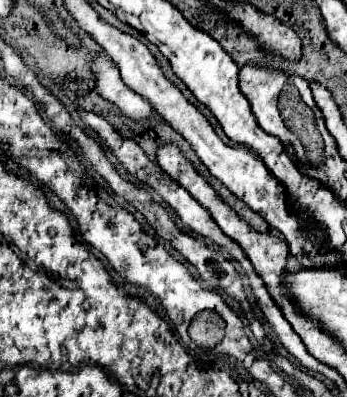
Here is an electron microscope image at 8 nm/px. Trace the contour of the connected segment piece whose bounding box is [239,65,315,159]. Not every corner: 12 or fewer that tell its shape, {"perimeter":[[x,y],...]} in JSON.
{"perimeter":[[245,65],[239,89],[251,103],[261,129],[279,137],[297,159],[301,141],[285,127],[279,91],[287,81],[315,105],[301,77]]}

